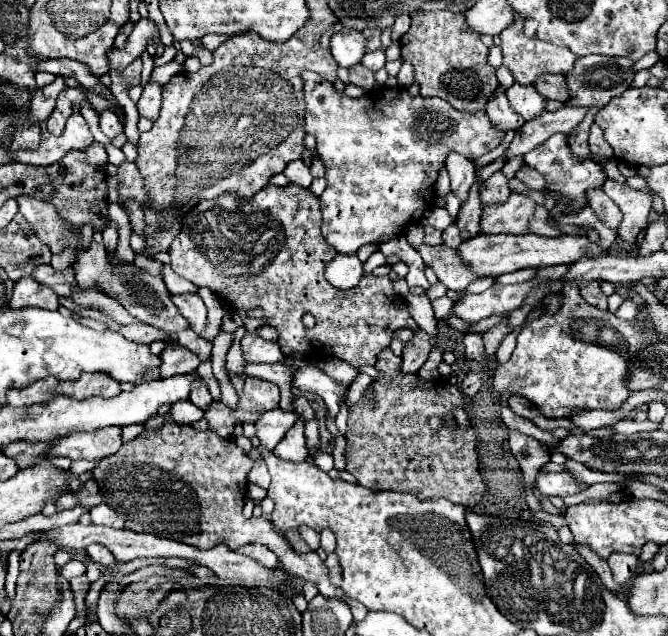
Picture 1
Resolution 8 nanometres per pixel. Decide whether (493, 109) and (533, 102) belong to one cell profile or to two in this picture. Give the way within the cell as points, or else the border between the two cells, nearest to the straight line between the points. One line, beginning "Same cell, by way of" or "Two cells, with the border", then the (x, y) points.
Two cells, with the border (505, 89), (513, 111), (518, 112), (527, 121)

